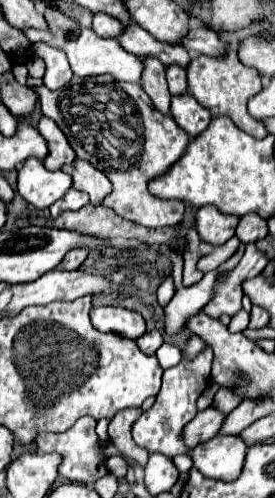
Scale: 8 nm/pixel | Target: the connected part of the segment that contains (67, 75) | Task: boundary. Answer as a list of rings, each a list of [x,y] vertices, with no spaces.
[[[33,43],[33,53],[39,55],[47,65],[47,71],[43,77],[47,89],[61,89],[63,85],[67,85],[71,81],[73,73],[71,73],[65,53],[57,51],[45,43]]]

